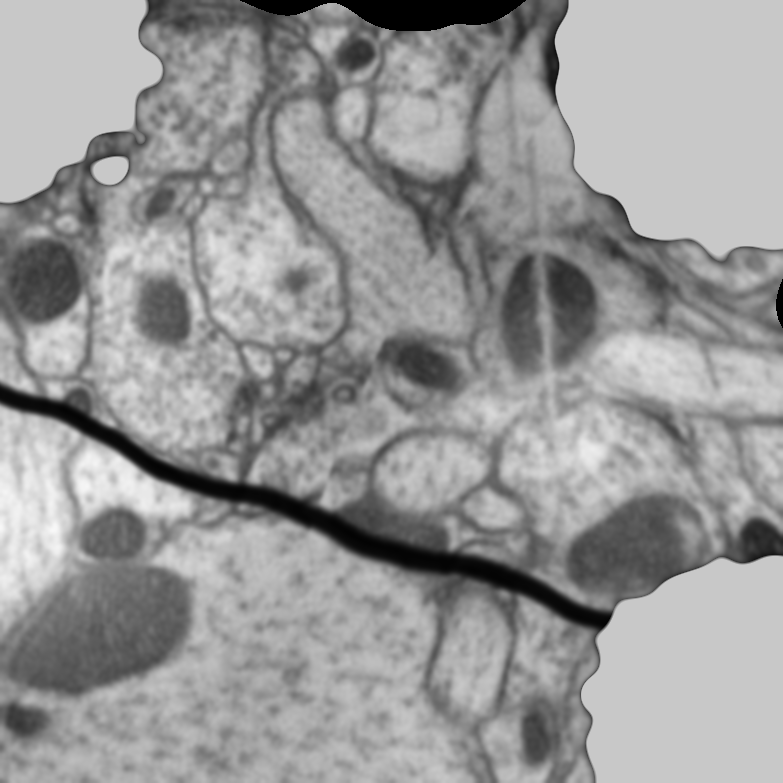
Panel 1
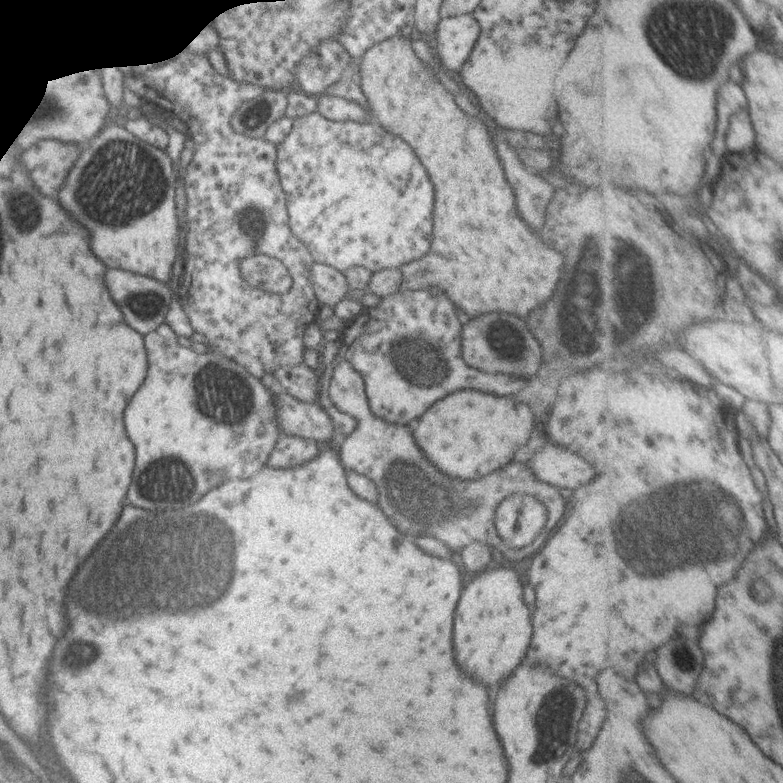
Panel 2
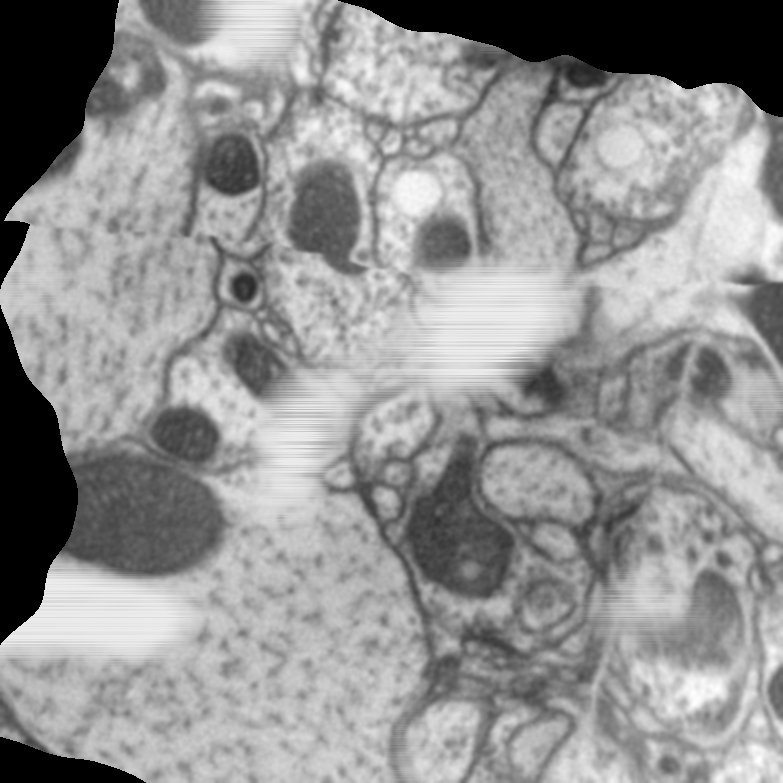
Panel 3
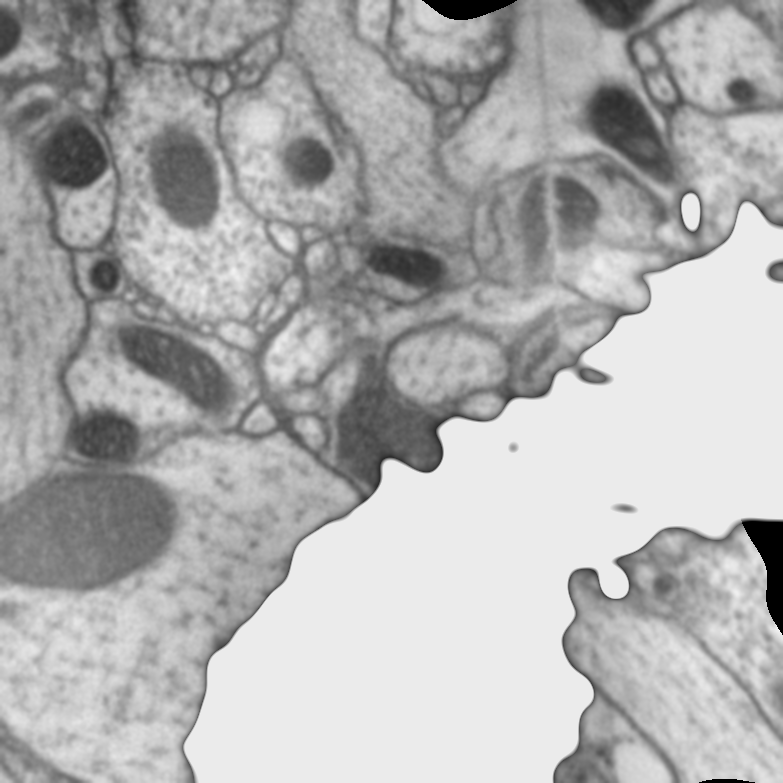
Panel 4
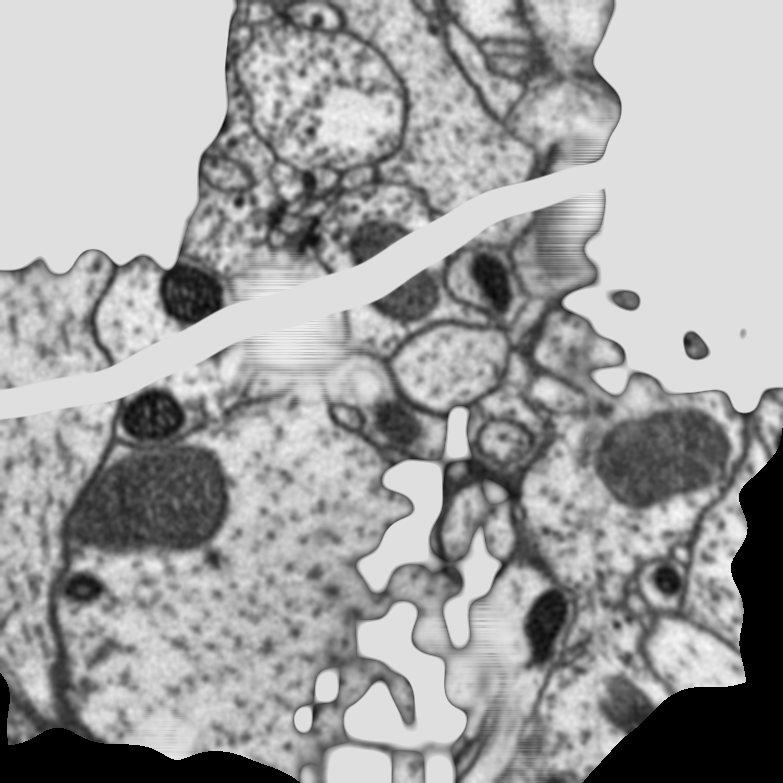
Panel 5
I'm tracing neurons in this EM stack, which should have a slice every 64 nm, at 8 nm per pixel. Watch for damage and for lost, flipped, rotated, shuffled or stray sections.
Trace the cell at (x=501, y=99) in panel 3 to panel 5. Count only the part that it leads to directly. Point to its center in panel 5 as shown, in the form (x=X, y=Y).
(x=455, y=153)

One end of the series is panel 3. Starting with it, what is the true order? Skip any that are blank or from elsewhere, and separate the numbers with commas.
3, 4, 1, 2, 5

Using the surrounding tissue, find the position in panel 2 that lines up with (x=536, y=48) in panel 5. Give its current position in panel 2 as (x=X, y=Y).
(x=572, y=147)

